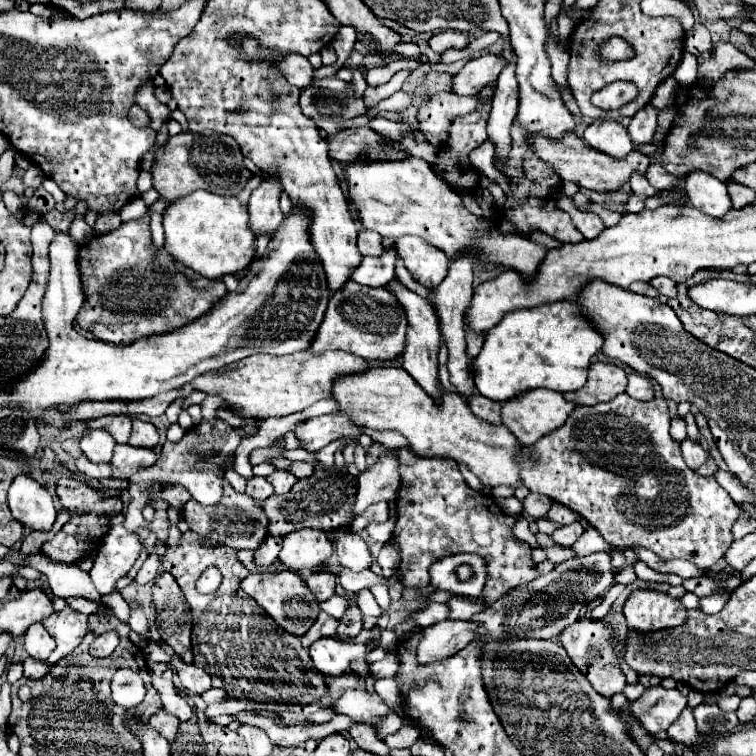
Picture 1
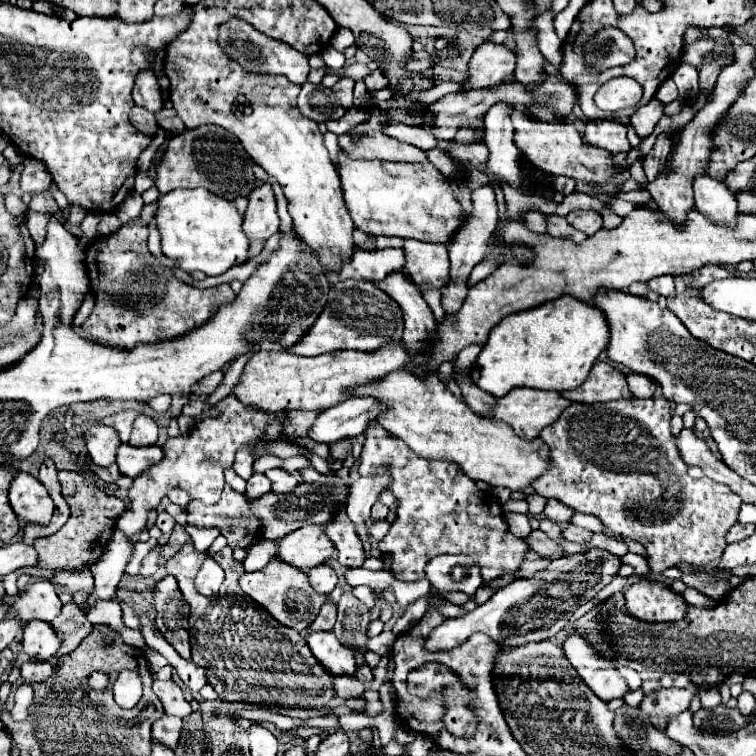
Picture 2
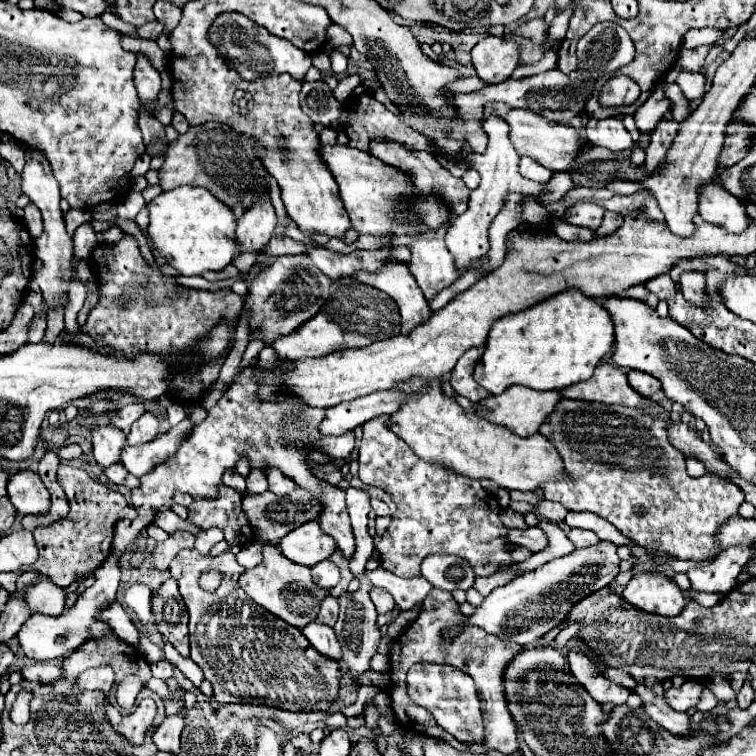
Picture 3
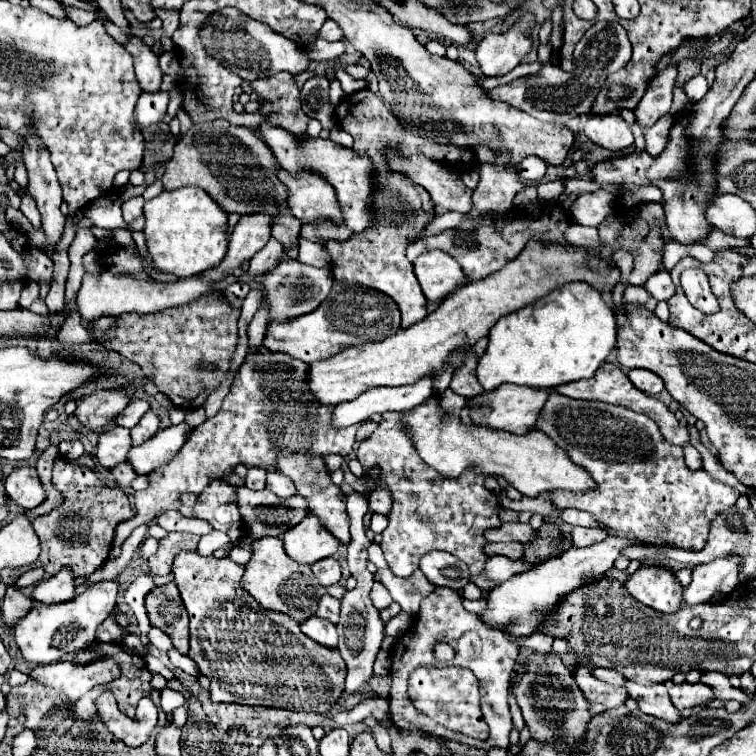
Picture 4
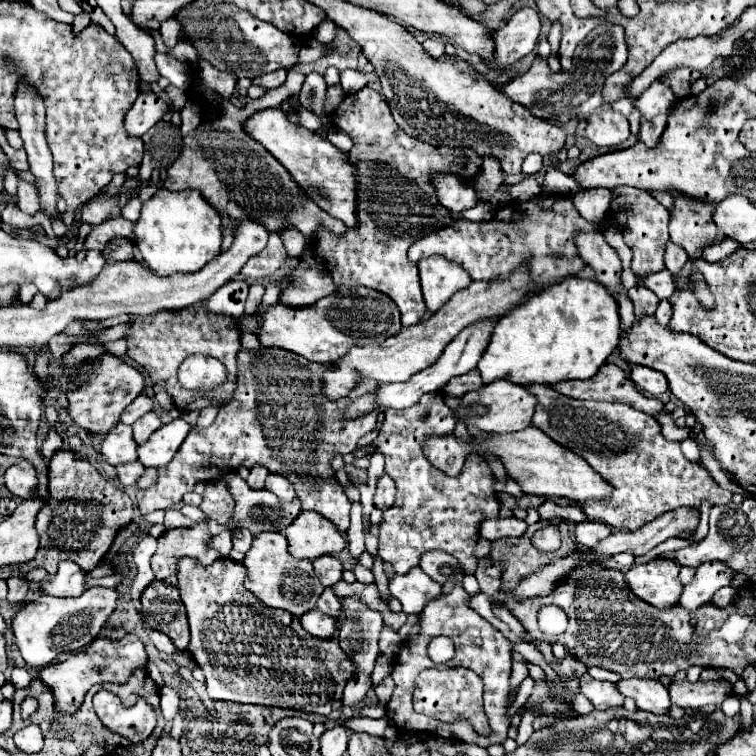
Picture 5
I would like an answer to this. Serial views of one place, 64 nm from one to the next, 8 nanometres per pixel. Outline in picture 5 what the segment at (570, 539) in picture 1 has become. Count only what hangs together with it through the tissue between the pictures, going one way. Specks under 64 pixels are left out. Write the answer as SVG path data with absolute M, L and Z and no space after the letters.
M588 520L588 522L582 522L582 524L576 526L576 530L574 530L574 540L576 540L578 546L594 548L600 540L604 540L604 538L610 536L610 534L612 534L612 530L608 530L606 524Z

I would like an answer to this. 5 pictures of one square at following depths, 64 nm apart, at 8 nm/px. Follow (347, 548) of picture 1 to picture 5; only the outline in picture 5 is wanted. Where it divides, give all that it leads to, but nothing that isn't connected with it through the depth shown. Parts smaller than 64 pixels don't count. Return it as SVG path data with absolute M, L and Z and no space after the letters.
M242 348L238 354L236 394L220 408L216 420L204 428L202 434L200 430L192 430L172 462L158 470L156 482L148 490L136 494L140 514L144 516L154 510L174 508L196 484L210 482L238 466L252 468L258 464L294 482L302 508L322 514L336 526L336 530L340 530L340 534L346 534L350 524L350 500L336 482L330 460L336 454L354 452L358 440L374 430L378 410L356 420L344 420L342 414L348 402L366 392L374 392L376 382L364 378L350 396L330 402L324 398L318 380L326 368L326 364L308 362L282 348Z

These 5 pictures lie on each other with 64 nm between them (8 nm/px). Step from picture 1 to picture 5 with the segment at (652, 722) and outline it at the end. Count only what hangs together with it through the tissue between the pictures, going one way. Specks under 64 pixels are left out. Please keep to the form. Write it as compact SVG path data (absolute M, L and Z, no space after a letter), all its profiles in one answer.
M672 682L670 684L670 700L680 708L704 708L704 706L720 706L724 698L728 698L728 682Z

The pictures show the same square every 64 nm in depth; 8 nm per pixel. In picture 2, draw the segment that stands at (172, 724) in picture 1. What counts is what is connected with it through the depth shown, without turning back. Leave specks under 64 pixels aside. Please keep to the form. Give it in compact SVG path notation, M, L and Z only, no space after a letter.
M162 714L156 722L152 722L152 738L168 748L176 748L182 732L183 721L177 716Z

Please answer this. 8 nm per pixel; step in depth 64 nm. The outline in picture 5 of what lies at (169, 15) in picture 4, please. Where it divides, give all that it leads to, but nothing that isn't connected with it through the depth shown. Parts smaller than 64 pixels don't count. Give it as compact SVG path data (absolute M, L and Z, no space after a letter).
M172 16L170 20L164 20L164 24L162 24L162 28L160 28L160 32L162 32L162 40L164 40L164 44L166 46L174 46L178 40L180 40L180 24L176 22L176 18Z

